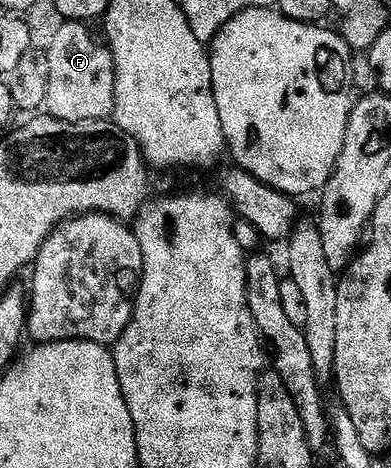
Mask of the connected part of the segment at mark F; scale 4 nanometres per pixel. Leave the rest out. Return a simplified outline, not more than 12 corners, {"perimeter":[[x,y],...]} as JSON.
{"perimeter":[[63,22],[46,45],[46,115],[115,111],[110,47]]}

